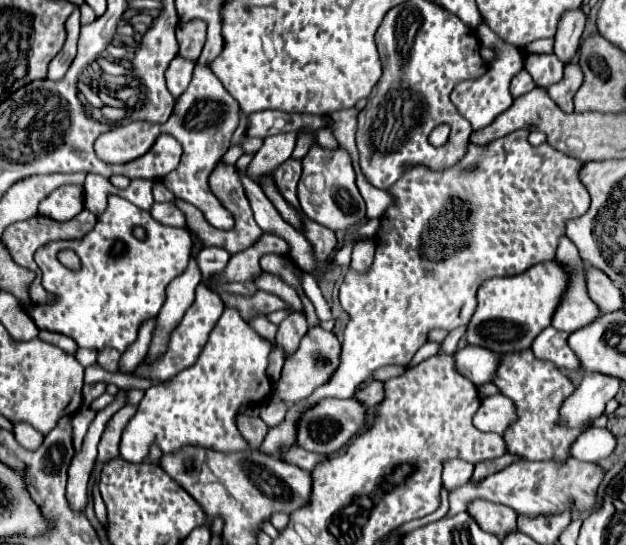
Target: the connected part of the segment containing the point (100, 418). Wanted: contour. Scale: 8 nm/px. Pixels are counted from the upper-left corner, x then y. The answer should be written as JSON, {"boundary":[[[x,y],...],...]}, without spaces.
{"boundary":[[[125,391],[117,393],[117,401],[111,403],[109,407],[101,409],[95,417],[95,421],[91,423],[85,441],[83,441],[83,449],[73,457],[71,467],[69,467],[69,479],[67,479],[67,503],[73,511],[83,513],[87,503],[89,503],[89,475],[93,469],[93,463],[97,459],[97,443],[101,439],[101,433],[105,429],[105,423],[111,419],[111,415],[115,411],[119,411],[125,405]]]}

